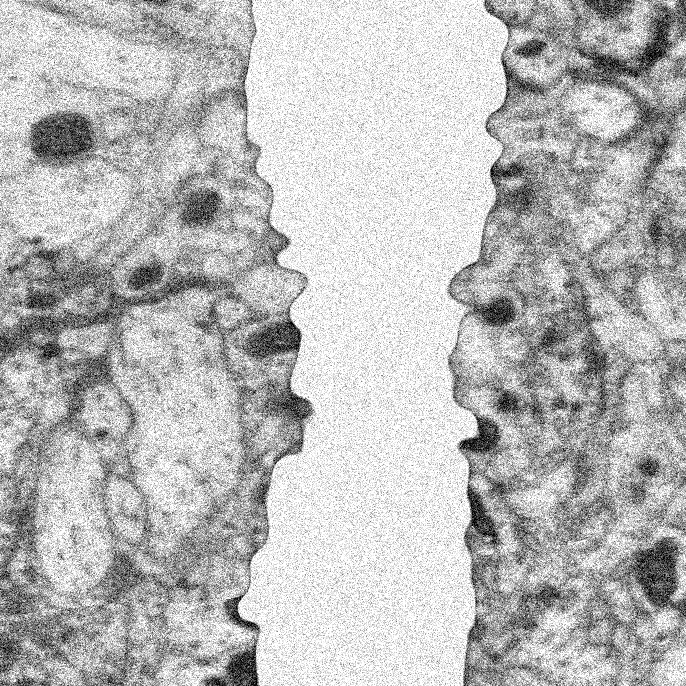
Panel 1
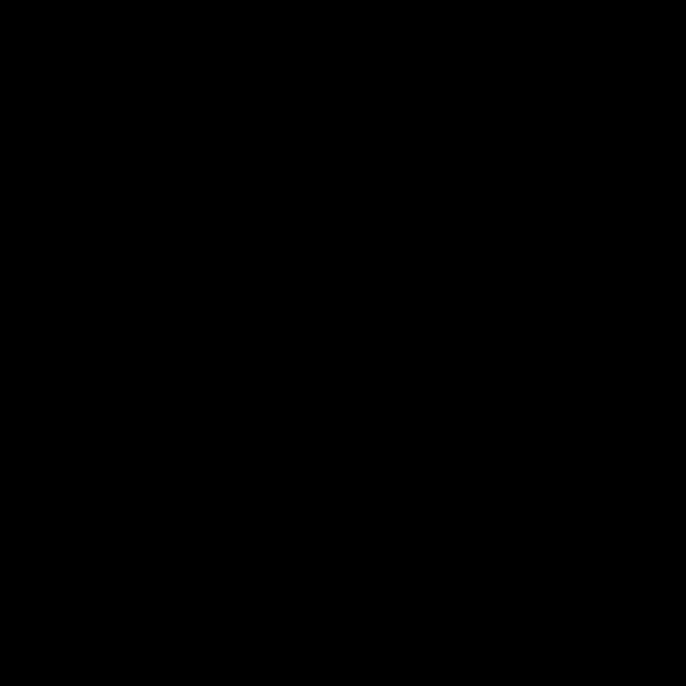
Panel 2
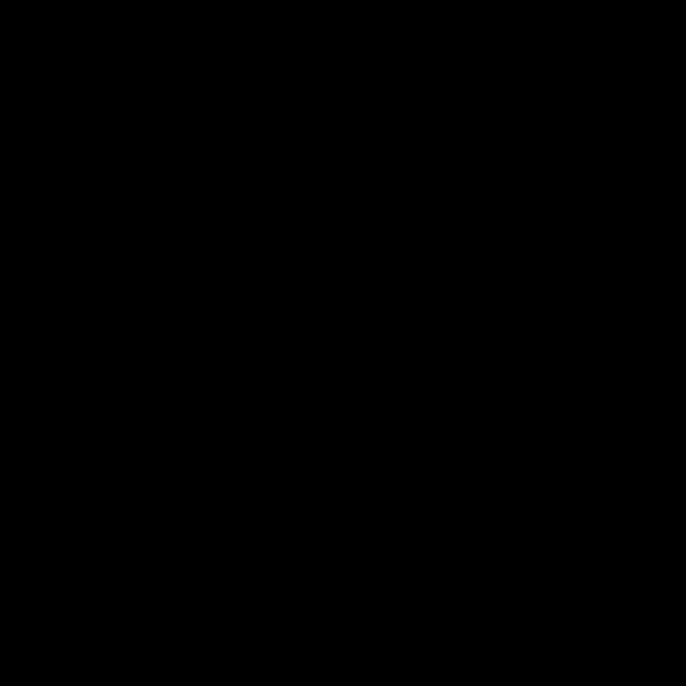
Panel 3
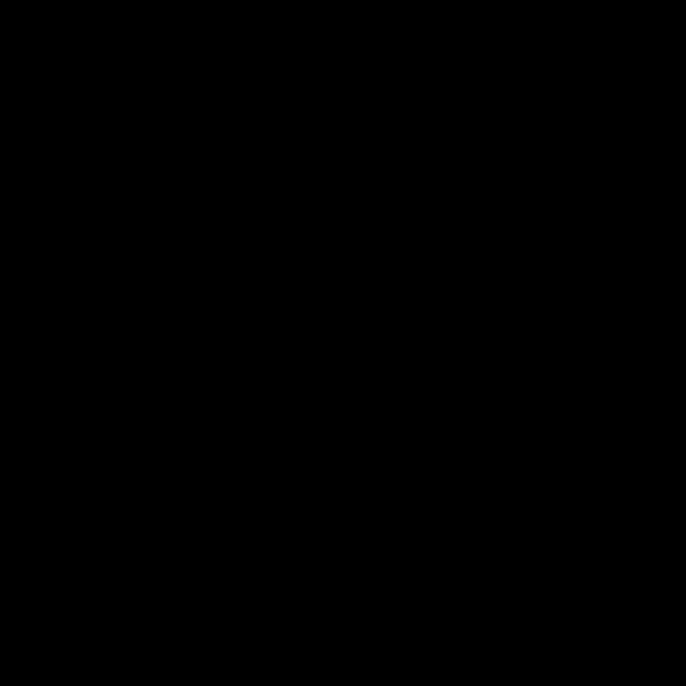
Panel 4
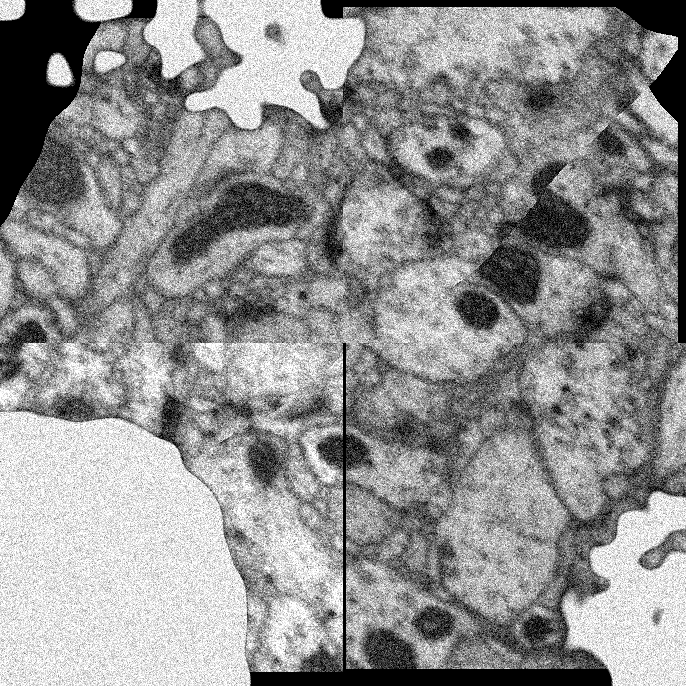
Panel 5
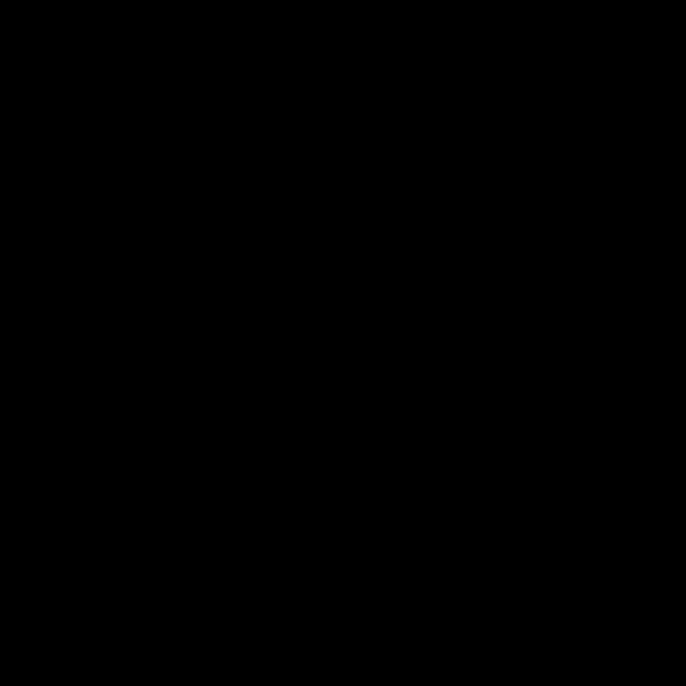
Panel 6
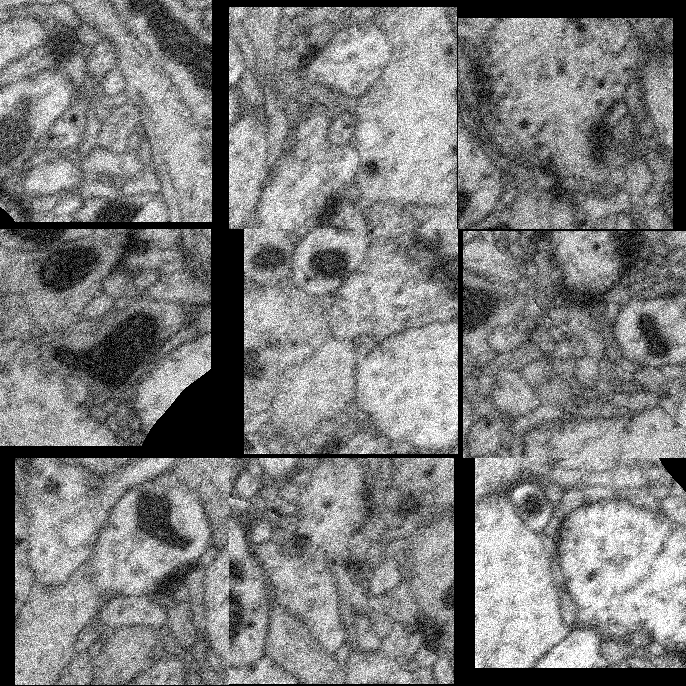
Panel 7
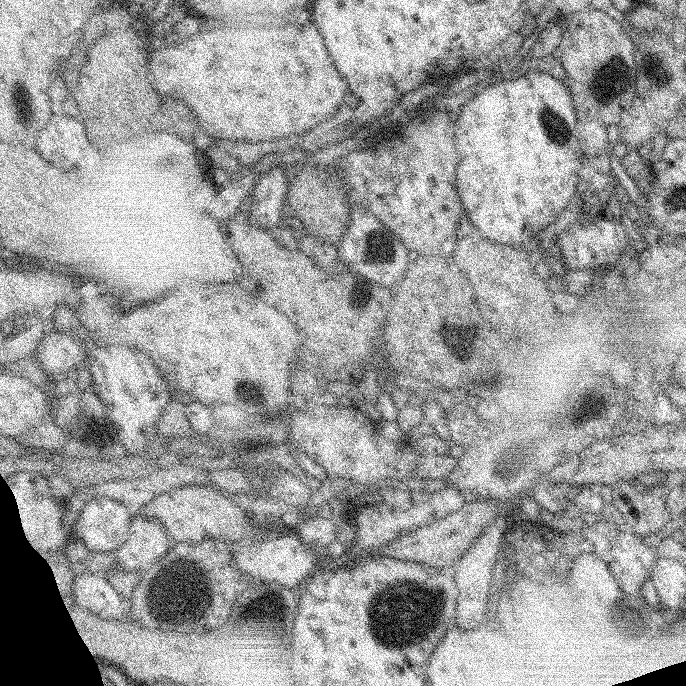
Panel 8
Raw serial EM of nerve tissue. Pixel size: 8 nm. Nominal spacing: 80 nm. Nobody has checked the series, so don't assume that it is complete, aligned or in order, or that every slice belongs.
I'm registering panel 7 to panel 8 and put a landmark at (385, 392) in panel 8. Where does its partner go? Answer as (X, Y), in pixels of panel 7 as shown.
(394, 534)

